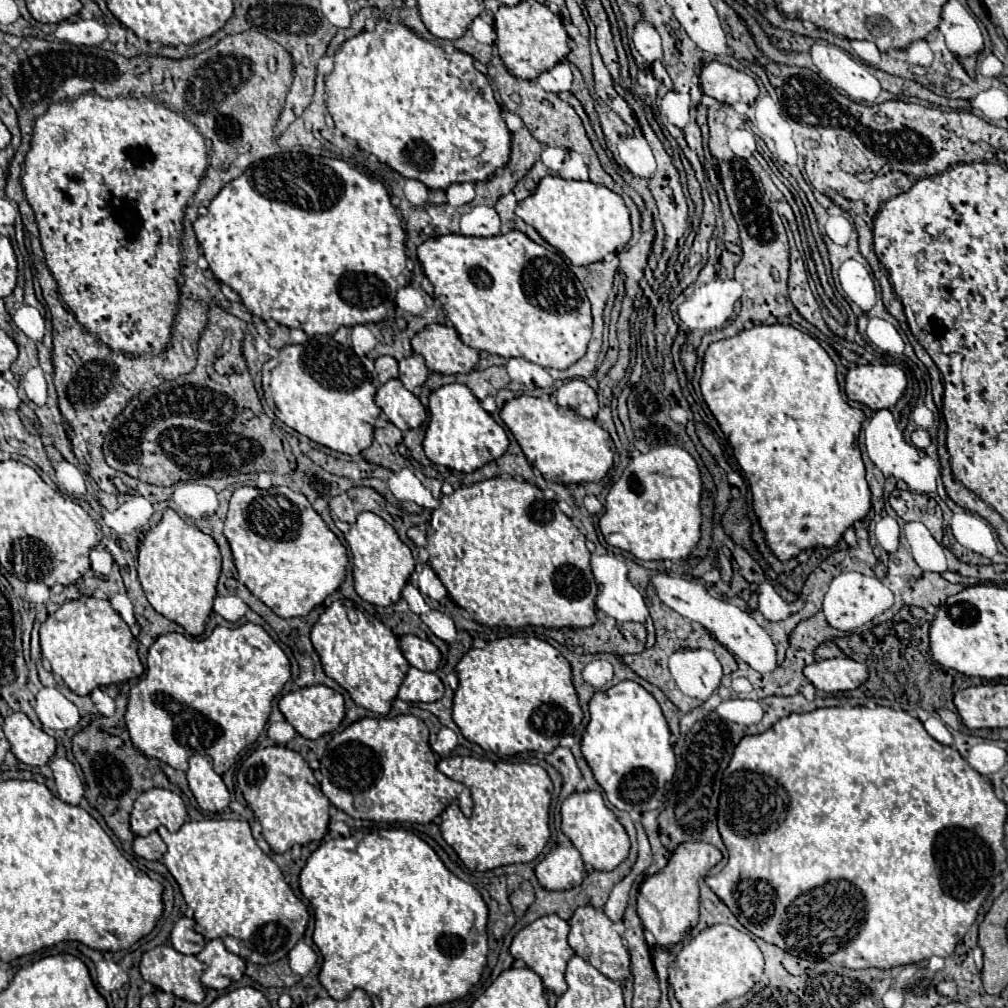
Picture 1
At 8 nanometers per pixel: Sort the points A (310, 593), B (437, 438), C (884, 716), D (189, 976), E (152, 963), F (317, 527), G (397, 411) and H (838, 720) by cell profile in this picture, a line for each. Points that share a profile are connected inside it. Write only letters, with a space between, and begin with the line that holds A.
A F
B
C H
D E
G

